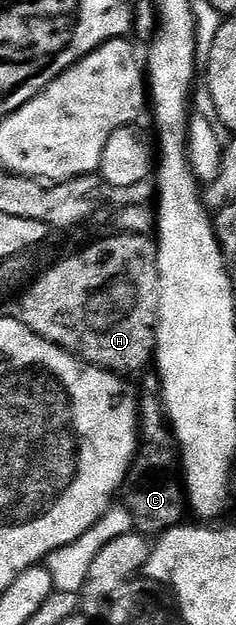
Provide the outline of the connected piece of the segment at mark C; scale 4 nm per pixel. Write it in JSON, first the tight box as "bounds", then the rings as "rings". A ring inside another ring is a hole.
{"bounds":[121,377,185,536],"rings":[[[158,377],[145,379],[143,390],[147,395],[139,398],[139,453],[131,462],[131,470],[121,491],[121,502],[131,513],[136,531],[147,536],[158,536],[184,521],[185,487],[181,477],[179,444],[167,421],[167,410],[159,395]]]}

